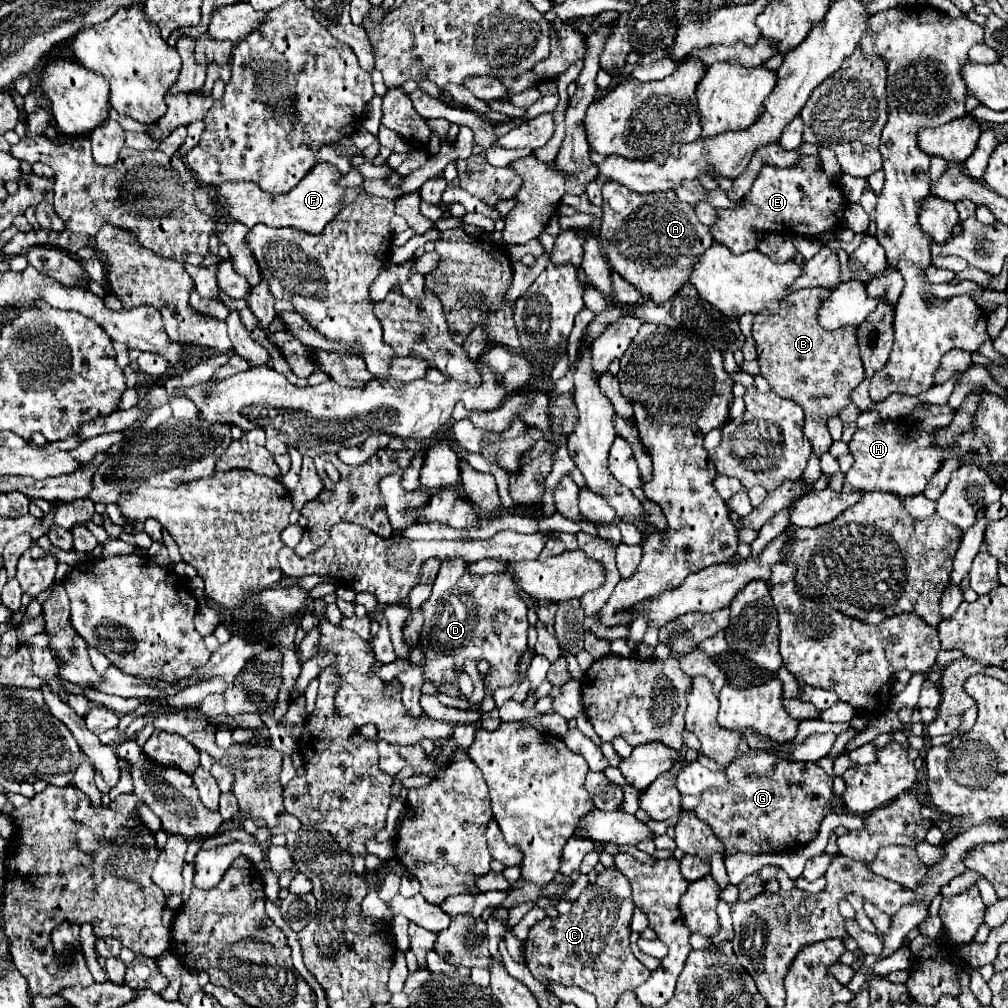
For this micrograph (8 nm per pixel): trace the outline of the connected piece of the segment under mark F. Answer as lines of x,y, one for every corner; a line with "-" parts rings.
319,163
295,189
277,197
263,193
257,185
251,183
223,183
215,185
215,203
225,215
243,223
247,229
255,227
257,223
265,223
269,227
295,227
305,233
319,233
341,211
339,199
343,197
345,189
337,185
339,177
341,173
337,167
329,163

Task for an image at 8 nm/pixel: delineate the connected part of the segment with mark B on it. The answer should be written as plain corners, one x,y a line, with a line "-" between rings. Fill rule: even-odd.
801,289
787,295
777,313
763,309
754,314
753,339
761,375
779,397
797,401
805,411
803,433
811,441
813,455
821,457
829,451
833,439
827,431
827,419
839,415
849,405
849,393
863,381
863,363
855,345
855,327
825,331
817,321
819,305
827,299
829,289

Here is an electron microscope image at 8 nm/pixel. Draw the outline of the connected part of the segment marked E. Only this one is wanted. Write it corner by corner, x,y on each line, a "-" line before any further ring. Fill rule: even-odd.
803,155
795,165
779,169
765,165
759,173
759,177
753,183
753,189
745,195
743,205
737,209
717,209
717,221
711,225
711,235
715,241
727,245
731,253
741,255
749,249
757,247
759,233
795,233
795,235
821,235
837,227
843,219
839,219
839,211
847,209
847,199
837,183
833,183
825,171
821,169
821,163
815,155

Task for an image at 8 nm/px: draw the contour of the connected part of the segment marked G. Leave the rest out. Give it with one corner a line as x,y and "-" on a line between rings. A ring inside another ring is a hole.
749,751
733,761
725,773
729,779
727,789
707,791
693,809
725,845
725,857
735,853
761,855
801,849
817,837
823,817
833,813
835,805
843,805
841,797
833,799
833,779
817,763
781,761
765,751

